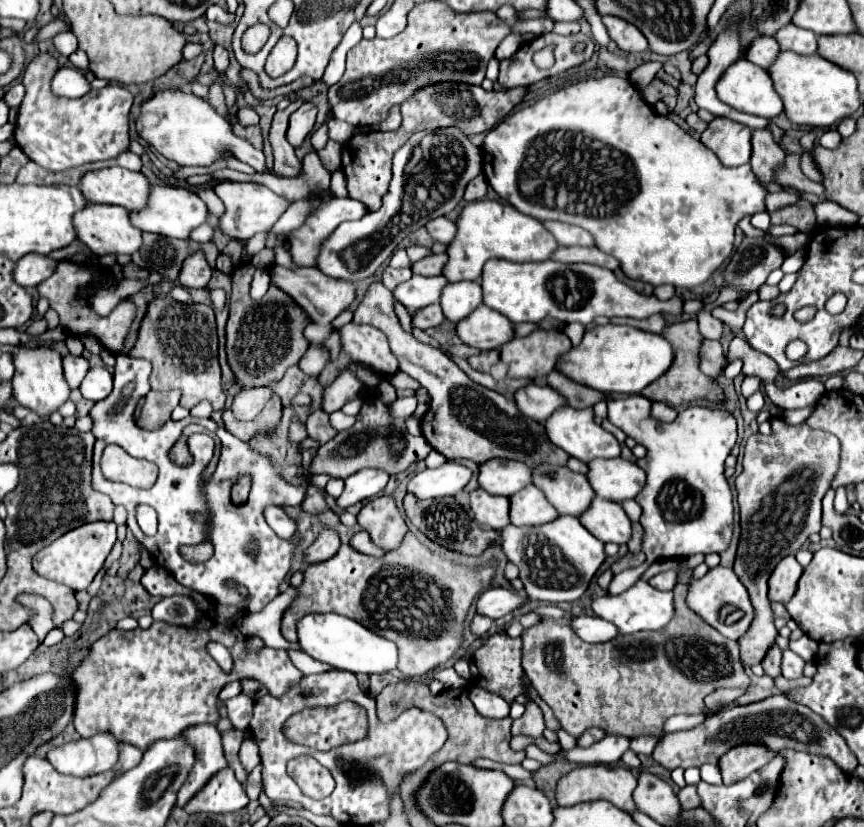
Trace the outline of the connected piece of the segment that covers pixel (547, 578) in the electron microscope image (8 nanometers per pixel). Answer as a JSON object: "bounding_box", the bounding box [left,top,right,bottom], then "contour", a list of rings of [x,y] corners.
{"bounding_box":[499,516,605,604],"contour":[[[559,516],[541,526],[507,524],[499,530],[499,536],[503,554],[519,568],[519,580],[523,582],[527,596],[539,602],[557,604],[577,600],[605,560],[603,542],[593,538],[575,516]]]}

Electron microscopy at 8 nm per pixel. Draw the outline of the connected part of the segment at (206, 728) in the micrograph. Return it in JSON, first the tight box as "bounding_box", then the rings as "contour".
{"bounding_box":[177,724,227,806],"contour":[[[197,724],[183,730],[185,738],[195,746],[195,764],[177,792],[177,806],[185,806],[185,802],[197,794],[199,788],[205,786],[209,776],[213,776],[217,770],[227,766],[223,748],[221,748],[221,734],[213,724]]]}

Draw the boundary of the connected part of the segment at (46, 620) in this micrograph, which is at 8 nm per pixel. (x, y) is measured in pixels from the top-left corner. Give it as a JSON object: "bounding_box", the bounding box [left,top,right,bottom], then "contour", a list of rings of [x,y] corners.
{"bounding_box":[17,594,55,640],"contour":[[[21,594],[21,596],[17,596],[17,602],[23,608],[33,612],[33,616],[29,618],[29,626],[39,636],[39,640],[43,640],[45,634],[55,628],[53,606],[49,604],[49,600],[43,596],[37,596],[37,594]]]}

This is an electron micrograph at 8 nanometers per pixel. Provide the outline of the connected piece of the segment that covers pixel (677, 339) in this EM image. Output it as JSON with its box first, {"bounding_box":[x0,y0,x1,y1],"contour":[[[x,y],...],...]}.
{"bounding_box":[641,320,725,406],"contour":[[[685,320],[679,324],[671,324],[661,332],[661,336],[673,346],[673,364],[661,378],[657,378],[653,384],[649,384],[641,394],[649,400],[659,400],[659,402],[665,402],[671,406],[681,406],[681,404],[701,402],[701,400],[725,402],[723,390],[717,384],[713,384],[713,380],[707,378],[699,370],[699,344],[703,338],[697,330],[697,320]]]}

